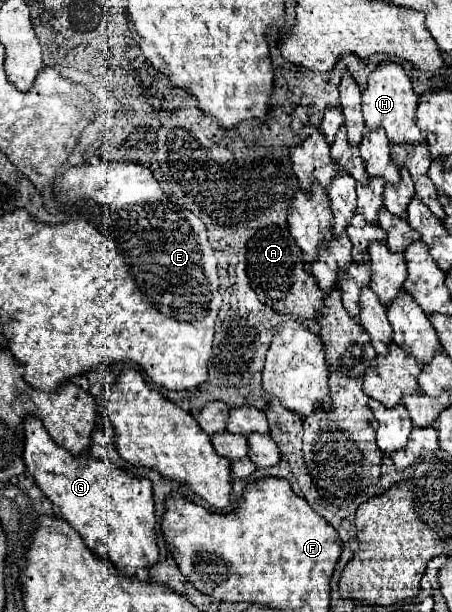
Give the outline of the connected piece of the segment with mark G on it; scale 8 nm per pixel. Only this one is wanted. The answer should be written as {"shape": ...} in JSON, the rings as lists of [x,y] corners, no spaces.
{"shape":[[[34,416],[24,420],[24,436],[26,470],[94,554],[112,562],[122,576],[136,576],[140,568],[152,568],[158,562],[160,550],[154,532],[156,518],[150,480],[132,476],[106,460],[74,458],[48,436],[42,422]]]}

